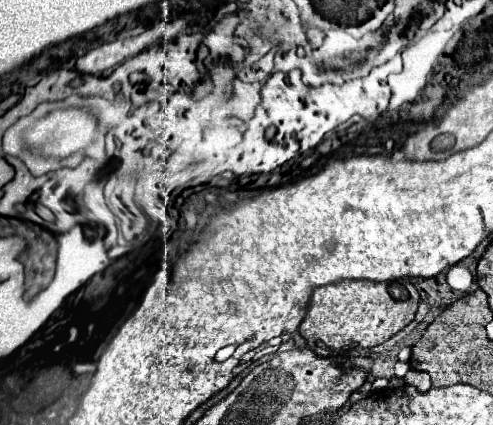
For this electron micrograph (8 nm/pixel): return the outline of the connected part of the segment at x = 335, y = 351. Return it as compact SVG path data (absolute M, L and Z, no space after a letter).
M342 280L342 282L320 286L314 290L298 332L306 338L308 348L314 354L322 358L342 358L354 348L370 348L370 346L382 344L390 336L400 332L404 326L408 326L414 320L418 302L420 302L420 294L410 284L410 280L394 280L386 284L374 284L368 280Z

